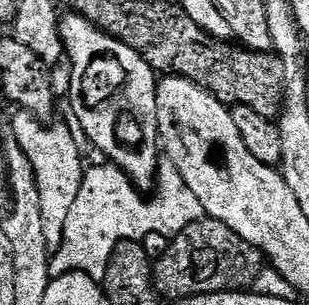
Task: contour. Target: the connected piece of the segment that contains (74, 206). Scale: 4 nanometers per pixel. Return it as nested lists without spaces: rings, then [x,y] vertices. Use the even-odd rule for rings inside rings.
[[[170,161],[159,165],[156,175],[158,193],[149,201],[122,169],[111,162],[103,163],[85,169],[81,188],[69,203],[62,246],[51,255],[51,279],[77,273],[86,274],[97,282],[103,281],[116,248],[122,243],[139,243],[154,234],[173,238],[206,216],[200,200],[184,184],[184,178]]]

